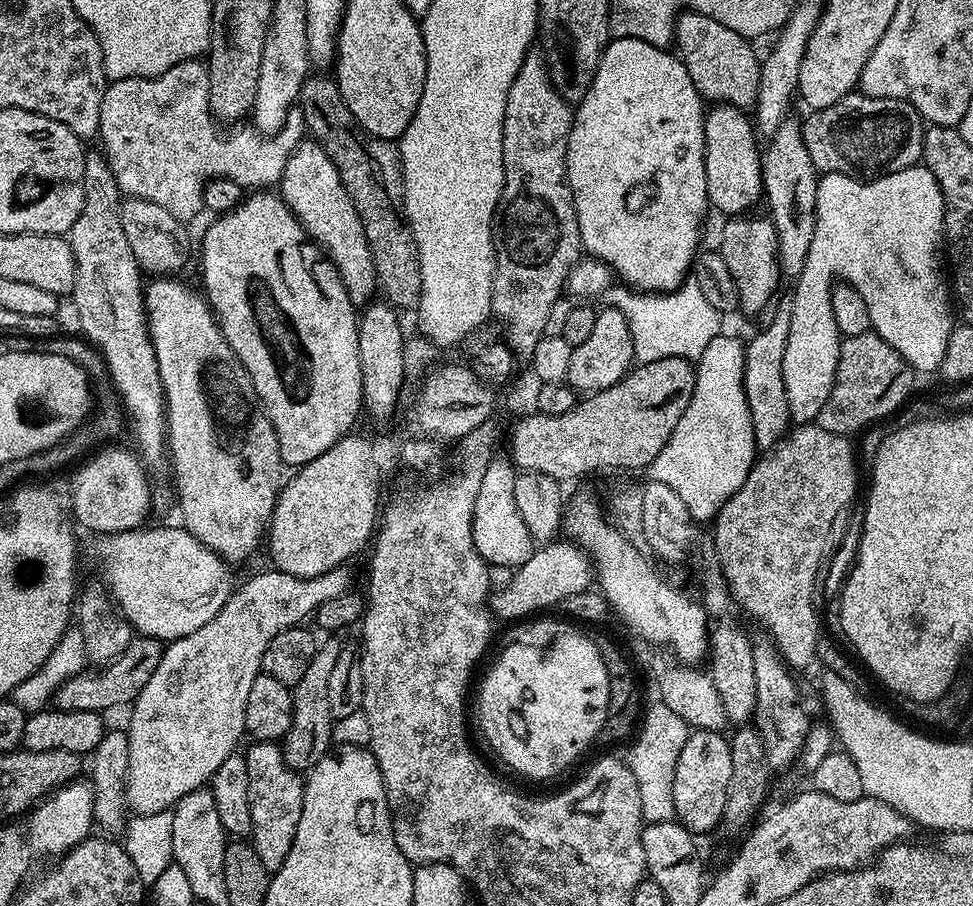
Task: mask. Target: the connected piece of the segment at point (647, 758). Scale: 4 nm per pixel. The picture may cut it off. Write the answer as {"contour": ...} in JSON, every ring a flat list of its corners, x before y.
{"contour":[[663,702,655,703,645,712,643,709,638,731,627,745,629,748,628,756,626,755,630,774,634,774,634,782,638,782,638,798,642,798,642,814,649,824,676,820,674,766,678,766,678,754,682,754,682,746,686,746,686,738,690,731,688,723,678,718,678,714,670,710,670,706,666,706]]}

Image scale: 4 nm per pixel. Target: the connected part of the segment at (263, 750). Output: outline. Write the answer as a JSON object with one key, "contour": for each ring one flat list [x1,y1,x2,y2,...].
{"contour":[[271,740,249,743,248,752,243,753,246,770,250,773,250,822,252,848,262,858,262,866,266,866,269,874,274,874,286,862,286,854,290,854,290,846,294,846,294,834,298,834,298,818,302,818,302,802,304,801,305,777,295,768,291,768,284,757,283,747]]}

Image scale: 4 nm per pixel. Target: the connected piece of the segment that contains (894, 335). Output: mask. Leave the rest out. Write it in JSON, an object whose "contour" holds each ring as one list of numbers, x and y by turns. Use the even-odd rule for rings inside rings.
{"contour":[[923,166,898,170,889,176,877,176,875,180,855,180,853,176,843,176,837,172,823,173,818,179,818,196,816,198,816,221,814,222,814,238,810,238,810,250,806,254,806,262,802,266,800,275,795,277,796,289,792,292,792,304,788,308,790,314,790,334,786,338,786,354,782,358,782,382,786,386,786,402,790,406,790,421,793,425,811,424,818,418,818,410,826,406,826,398,830,398,830,390,834,386,836,367,838,366,838,354,840,353,840,341,842,339,838,326,834,322,834,310,830,310,830,294,833,284,837,281,854,286,858,294,866,302,866,310,870,310,870,322,873,329,887,342,902,354,902,358,917,373,935,373,940,367,942,358,946,354,948,339,954,327,952,321,952,308,954,312,954,300,950,295,950,284,946,279,946,272,940,269,942,264,942,241,944,240,944,199,942,190,930,174,930,170]]}

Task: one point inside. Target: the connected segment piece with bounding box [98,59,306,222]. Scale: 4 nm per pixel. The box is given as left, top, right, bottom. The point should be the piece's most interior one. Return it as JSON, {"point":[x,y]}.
{"point":[163,143]}

